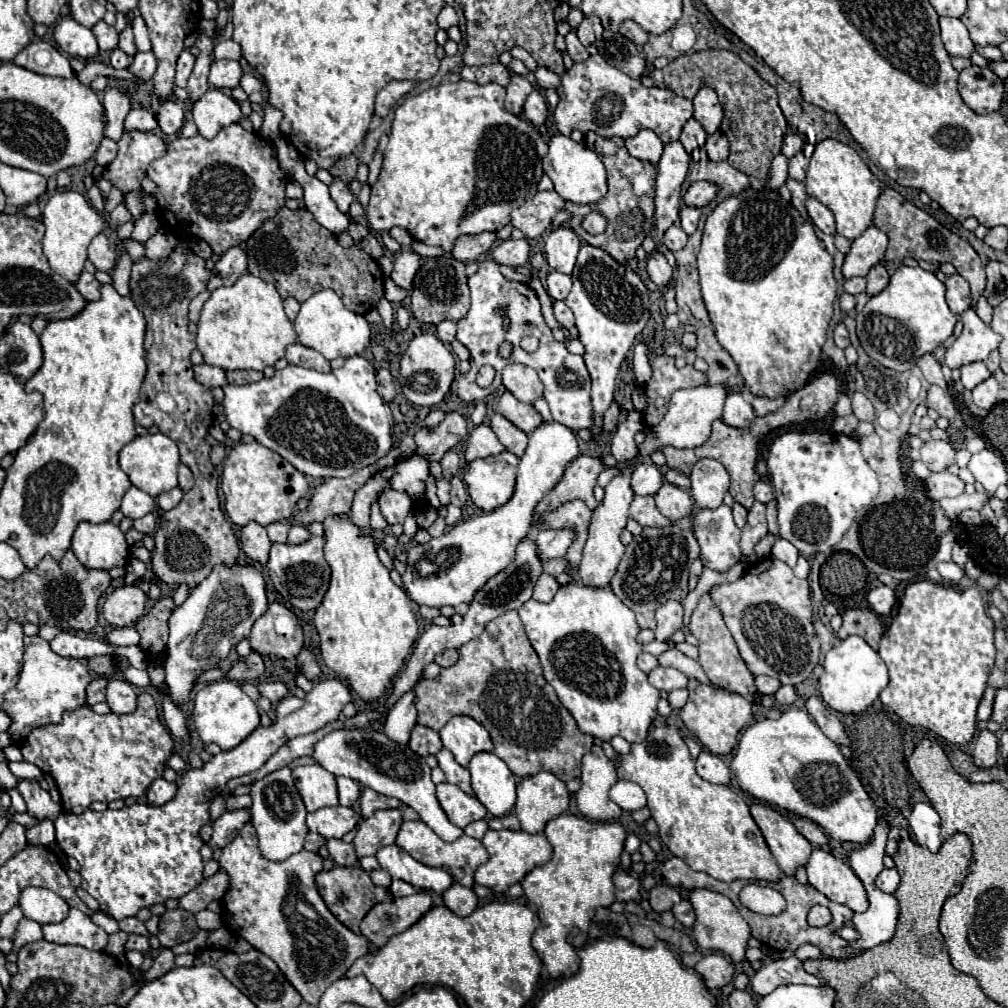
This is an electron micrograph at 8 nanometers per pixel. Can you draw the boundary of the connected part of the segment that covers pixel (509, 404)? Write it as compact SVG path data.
M510 392L502 394L502 398L496 404L496 412L502 414L506 420L510 420L520 430L524 430L526 434L530 434L544 422L532 404L524 404L516 400Z

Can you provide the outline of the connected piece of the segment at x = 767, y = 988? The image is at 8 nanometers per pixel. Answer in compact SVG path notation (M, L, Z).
M790 956L786 960L772 960L772 962L764 964L754 974L754 978L750 980L752 990L760 996L774 992L782 984L814 984L814 986L820 986L820 980L816 976L810 976L802 968L802 962L796 956Z

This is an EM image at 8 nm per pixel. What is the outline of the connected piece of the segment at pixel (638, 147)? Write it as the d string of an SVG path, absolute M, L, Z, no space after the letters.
M640 130L636 136L626 140L626 150L634 158L656 164L662 154L662 140L652 130Z

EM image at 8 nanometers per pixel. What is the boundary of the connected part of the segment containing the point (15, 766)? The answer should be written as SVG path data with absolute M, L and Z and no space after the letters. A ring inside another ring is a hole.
M8 762L8 768L10 768L10 772L16 778L32 778L32 780L38 780L38 778L44 776L44 772L38 766L28 764L28 762Z

